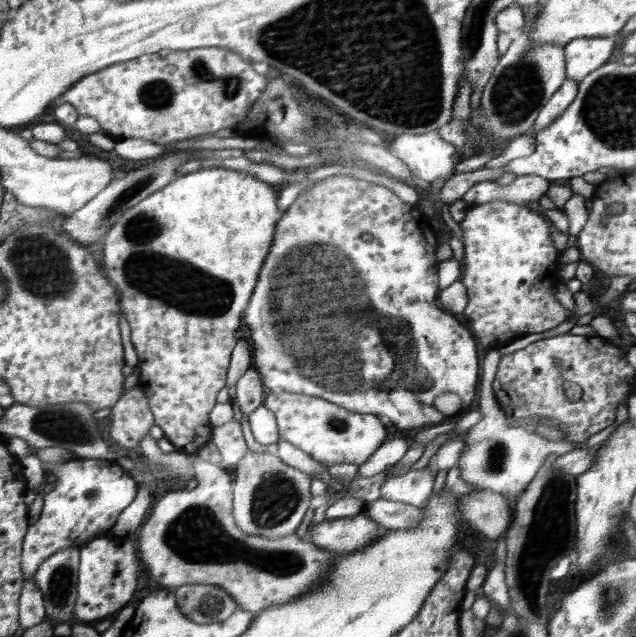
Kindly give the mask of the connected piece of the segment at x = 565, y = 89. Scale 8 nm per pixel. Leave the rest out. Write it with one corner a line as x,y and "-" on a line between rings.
566,79
563,82
558,92
550,98
545,108
538,114
538,118
530,131
533,136
538,130
545,128
545,125
552,123
563,114
563,111
575,100
578,93
577,85
578,83
571,79

